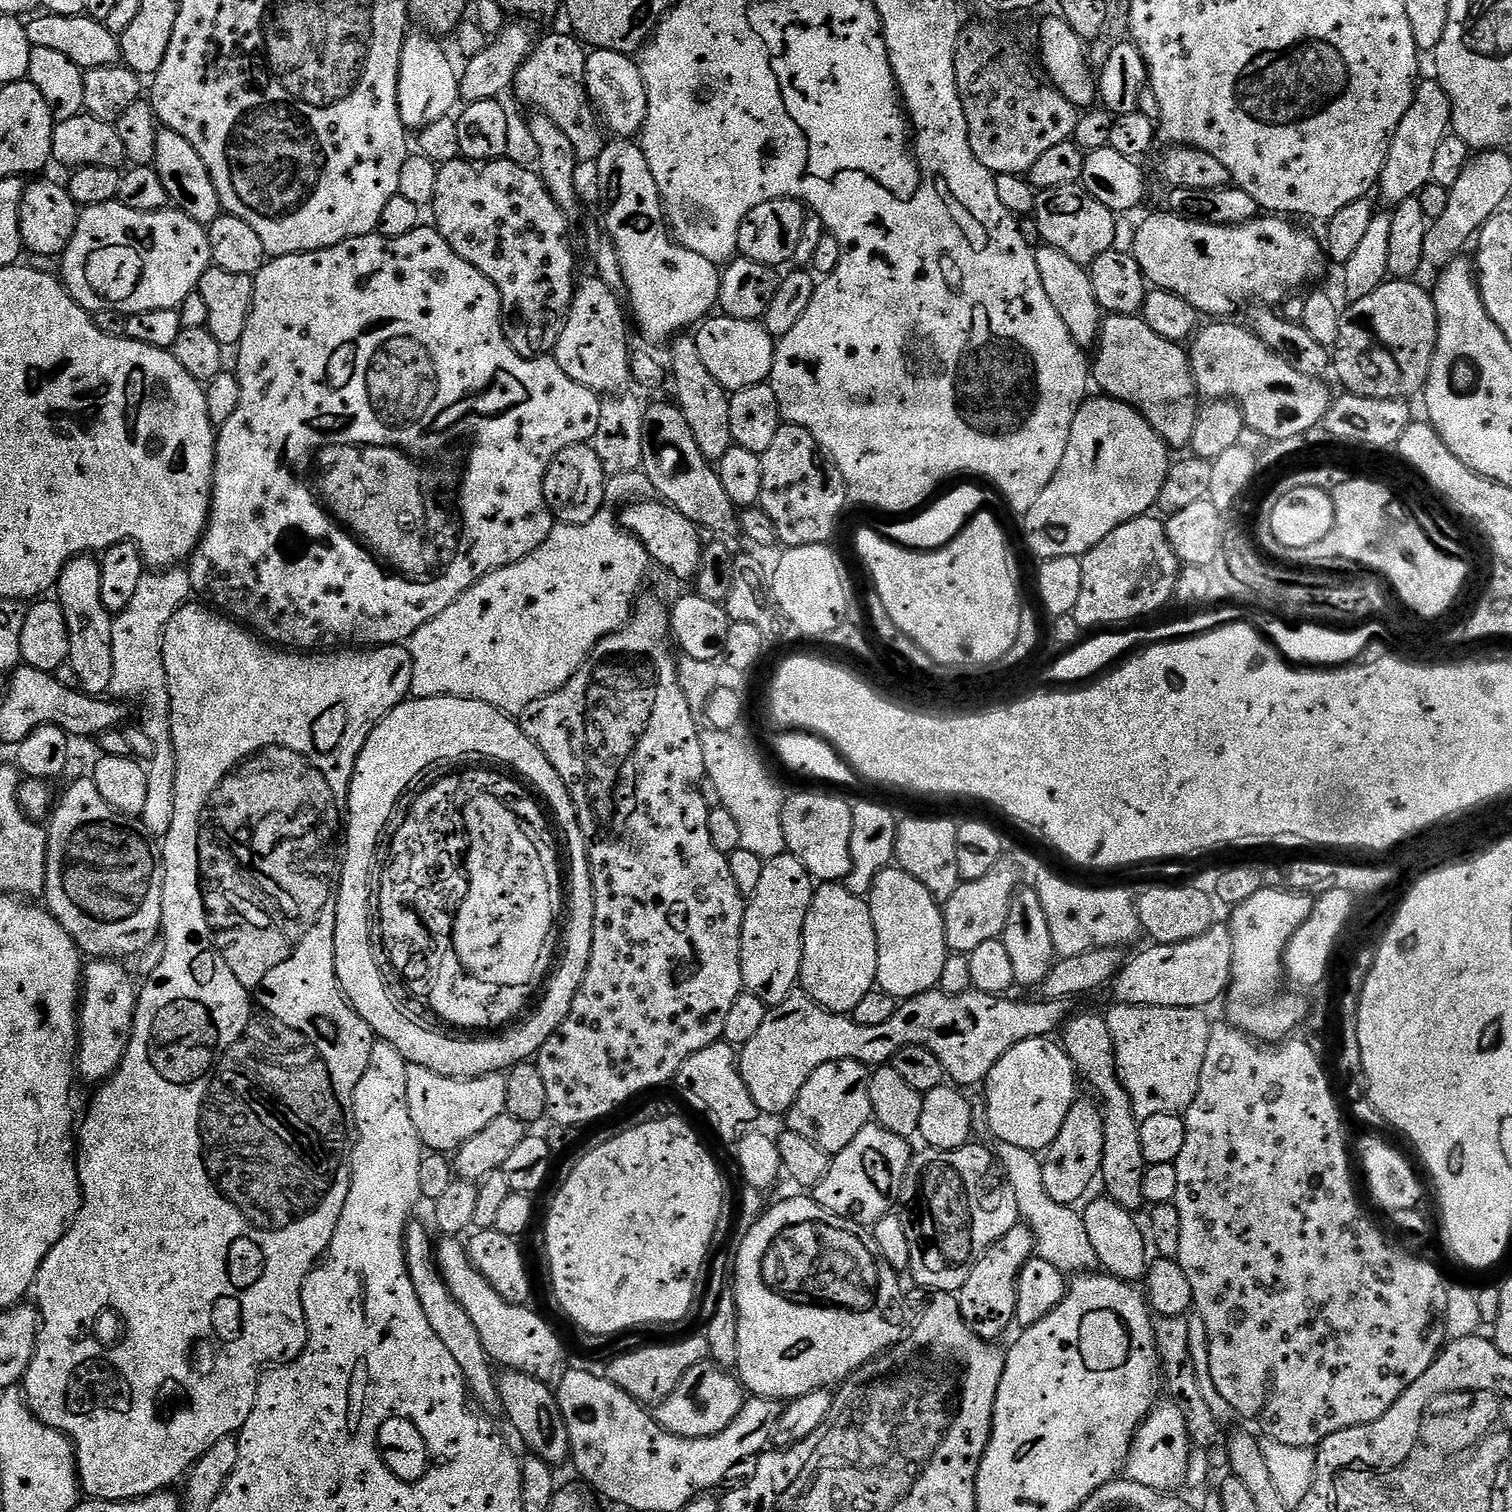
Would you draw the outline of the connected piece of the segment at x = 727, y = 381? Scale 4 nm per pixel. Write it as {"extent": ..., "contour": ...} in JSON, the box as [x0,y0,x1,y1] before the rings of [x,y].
{"extent":[694,314,776,393],"contour":[[[716,314],[705,319],[695,329],[694,335],[698,354],[702,354],[702,362],[706,365],[706,370],[710,370],[710,374],[714,374],[717,382],[723,388],[727,388],[729,393],[758,386],[771,377],[776,340],[764,329],[763,323]]]}

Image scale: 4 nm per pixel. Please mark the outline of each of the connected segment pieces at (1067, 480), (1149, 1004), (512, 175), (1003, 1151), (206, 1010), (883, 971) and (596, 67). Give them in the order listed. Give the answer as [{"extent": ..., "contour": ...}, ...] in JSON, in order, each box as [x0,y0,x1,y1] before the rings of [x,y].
[{"extent":[1024,394,1170,561],"contour":[[[1103,394],[1085,400],[1074,414],[1070,442],[1066,442],[1066,454],[1062,454],[1062,462],[1054,478],[1050,478],[1050,486],[1038,494],[1034,506],[1030,506],[1025,516],[1024,543],[1028,551],[1041,561],[1067,556],[1083,558],[1090,549],[1098,546],[1098,542],[1102,542],[1102,538],[1106,538],[1106,534],[1118,530],[1118,526],[1139,516],[1149,515],[1156,508],[1162,482],[1166,482],[1170,467],[1168,455],[1168,443],[1138,410]]]},{"extent":[1110,922,1234,1008],"contour":[[[1213,922],[1198,938],[1177,944],[1153,943],[1125,963],[1110,985],[1115,1003],[1139,1008],[1203,1008],[1227,993],[1234,948],[1227,923]]]},{"extent":[430,158,576,360],"contour":[[[507,158],[473,162],[458,159],[438,167],[438,183],[434,185],[434,198],[430,211],[436,215],[434,227],[446,238],[448,245],[474,270],[482,270],[500,291],[500,307],[506,319],[504,336],[508,344],[522,358],[538,360],[553,351],[568,319],[572,295],[576,292],[576,256],[572,253],[572,240],[568,237],[570,225],[562,214],[558,202],[550,198],[543,180],[531,167],[516,165]]]},{"extent":[994,1140,1099,1274],"contour":[[[996,1140],[994,1160],[999,1167],[1000,1164],[1004,1167],[1003,1179],[1014,1190],[1023,1227],[1032,1231],[1035,1255],[1065,1274],[1085,1274],[1099,1269],[1098,1254],[1094,1254],[1094,1246],[1086,1235],[1083,1215],[1075,1207],[1054,1202],[1054,1198],[1046,1194],[1041,1157],[1030,1150],[1022,1150],[1022,1146],[1010,1146],[1010,1142]]]},{"extent":[22,602,412,1500],"contour":[[[189,602],[179,608],[170,618],[164,631],[162,642],[162,658],[166,666],[166,678],[170,690],[170,714],[168,721],[172,727],[174,738],[174,754],[176,755],[176,777],[174,778],[174,822],[170,822],[170,830],[162,837],[162,855],[164,858],[164,885],[162,886],[162,939],[165,944],[165,954],[154,974],[150,974],[143,981],[136,998],[136,1017],[132,1027],[130,1046],[124,1055],[120,1069],[109,1079],[95,1089],[96,1097],[92,1100],[92,1109],[84,1120],[84,1125],[78,1128],[78,1147],[76,1154],[76,1173],[80,1179],[80,1213],[78,1218],[66,1230],[66,1234],[46,1254],[42,1266],[36,1275],[34,1285],[35,1307],[40,1313],[40,1333],[36,1335],[36,1349],[34,1358],[26,1370],[22,1381],[22,1391],[28,1408],[46,1426],[57,1428],[63,1432],[76,1449],[76,1474],[80,1477],[80,1487],[85,1497],[93,1500],[141,1500],[144,1496],[153,1496],[155,1492],[162,1492],[173,1487],[176,1479],[183,1477],[196,1461],[214,1446],[214,1442],[222,1442],[235,1437],[240,1428],[250,1418],[250,1410],[254,1410],[256,1388],[260,1384],[262,1373],[269,1366],[291,1364],[292,1361],[304,1353],[308,1344],[308,1327],[306,1314],[302,1310],[302,1286],[308,1275],[312,1273],[318,1261],[327,1253],[328,1243],[334,1238],[334,1230],[338,1226],[338,1218],[342,1218],[342,1206],[346,1206],[346,1194],[350,1190],[352,1181],[352,1145],[354,1143],[354,1129],[356,1120],[352,1116],[352,1099],[354,1090],[366,1074],[370,1066],[372,1051],[368,1049],[368,1039],[372,1035],[370,1026],[358,1018],[358,1014],[348,1005],[347,998],[338,986],[338,978],[334,970],[334,922],[336,921],[336,890],[340,882],[341,861],[338,859],[338,845],[342,840],[342,829],[346,824],[348,811],[348,787],[354,774],[354,766],[358,762],[358,754],[362,754],[362,746],[366,746],[368,736],[376,729],[382,717],[392,712],[399,704],[409,699],[412,691],[412,653],[404,646],[372,646],[367,650],[328,650],[323,654],[297,654],[292,650],[281,650],[276,646],[269,646],[263,639],[257,638],[247,627],[241,626],[237,621],[205,606],[200,602]]]},{"extent":[866,866,950,1002],"contour":[[[889,866],[878,874],[866,899],[878,938],[879,991],[895,996],[900,1002],[933,991],[939,985],[942,966],[946,966],[950,954],[944,933],[944,913],[937,897],[918,878],[906,874],[899,866]]]},{"extent":[585,49,648,139],"contour":[[[593,49],[585,62],[585,86],[599,121],[613,137],[631,139],[639,135],[645,124],[648,88],[633,57],[618,51]]]}]

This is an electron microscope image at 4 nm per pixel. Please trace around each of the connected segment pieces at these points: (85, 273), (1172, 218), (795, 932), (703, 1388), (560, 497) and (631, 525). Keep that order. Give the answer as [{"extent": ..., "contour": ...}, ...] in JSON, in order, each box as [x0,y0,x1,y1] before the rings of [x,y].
[{"extent":[62,202,213,316],"contour":[[[113,202],[110,204],[99,204],[83,209],[76,217],[76,229],[70,238],[68,248],[62,253],[62,283],[68,292],[89,314],[95,314],[102,310],[118,310],[126,315],[133,316],[146,310],[166,310],[167,308],[179,309],[191,292],[197,291],[200,286],[202,274],[206,274],[208,268],[213,267],[212,255],[210,254],[210,242],[205,225],[194,222],[186,213],[179,210],[165,210],[163,212],[139,212],[130,210],[130,206]]]},{"extent":[1132,210,1326,318],"contour":[[[1163,210],[1164,212],[1156,212],[1153,216],[1145,218],[1141,224],[1135,225],[1136,233],[1134,234],[1134,242],[1132,243],[1132,256],[1138,262],[1138,266],[1142,270],[1145,281],[1152,288],[1161,288],[1167,292],[1178,294],[1178,298],[1186,298],[1186,302],[1190,302],[1190,306],[1194,306],[1196,311],[1208,318],[1228,318],[1235,308],[1240,308],[1243,304],[1251,305],[1255,302],[1260,306],[1279,306],[1289,299],[1299,290],[1303,284],[1312,284],[1324,272],[1324,264],[1326,265],[1326,252],[1320,244],[1307,232],[1304,228],[1295,228],[1287,219],[1281,218],[1276,214],[1264,214],[1255,220],[1248,220],[1244,224],[1201,224],[1198,220],[1187,220],[1185,216],[1178,216],[1171,210]]]},{"extent":[740,854,814,1006],"contour":[[[791,854],[764,861],[762,878],[754,894],[747,897],[740,939],[740,965],[744,988],[769,1006],[782,1003],[793,995],[800,978],[804,927],[810,910],[814,881]]]},{"extent":[654,1359,746,1440],"contour":[[[706,1359],[685,1374],[674,1394],[655,1405],[654,1415],[656,1421],[670,1434],[696,1440],[700,1436],[713,1436],[726,1430],[726,1426],[730,1426],[730,1422],[734,1422],[742,1410],[745,1399],[746,1389],[739,1379],[729,1369]]]},{"extent":[544,443,606,524],"contour":[[[591,443],[572,444],[550,462],[544,479],[546,506],[561,524],[585,524],[605,507],[606,475]]]},{"extent":[618,498,705,581],"contour":[[[644,498],[639,502],[629,503],[625,508],[628,509],[624,513],[619,513],[618,523],[621,528],[637,536],[642,546],[646,546],[649,561],[653,565],[661,564],[670,575],[677,576],[680,580],[695,581],[705,545],[705,541],[700,540],[701,529],[694,522],[690,522],[686,514],[656,498]]]}]

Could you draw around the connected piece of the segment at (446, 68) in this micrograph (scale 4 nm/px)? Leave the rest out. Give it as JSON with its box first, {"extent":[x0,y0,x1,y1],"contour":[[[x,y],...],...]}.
{"extent":[398,31,460,130],"contour":[[[423,31],[415,32],[405,39],[398,78],[400,117],[408,130],[419,130],[430,126],[430,122],[438,122],[438,118],[446,118],[460,100],[458,68],[448,61],[443,46],[436,41],[439,39]]]}

